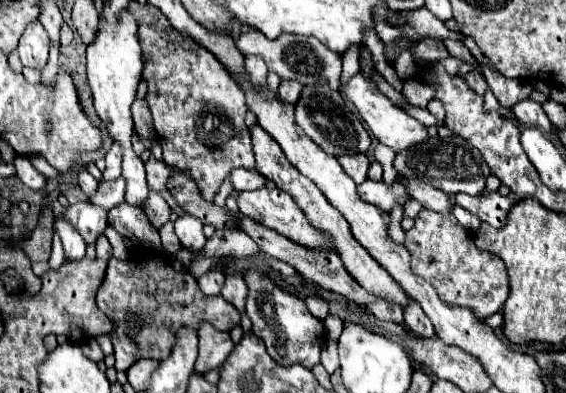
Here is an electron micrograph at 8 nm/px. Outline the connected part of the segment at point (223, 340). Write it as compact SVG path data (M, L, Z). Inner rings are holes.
M200 323L198 327L200 339L200 355L196 359L196 371L206 373L210 369L218 369L228 353L234 349L228 331L216 331L210 323Z

